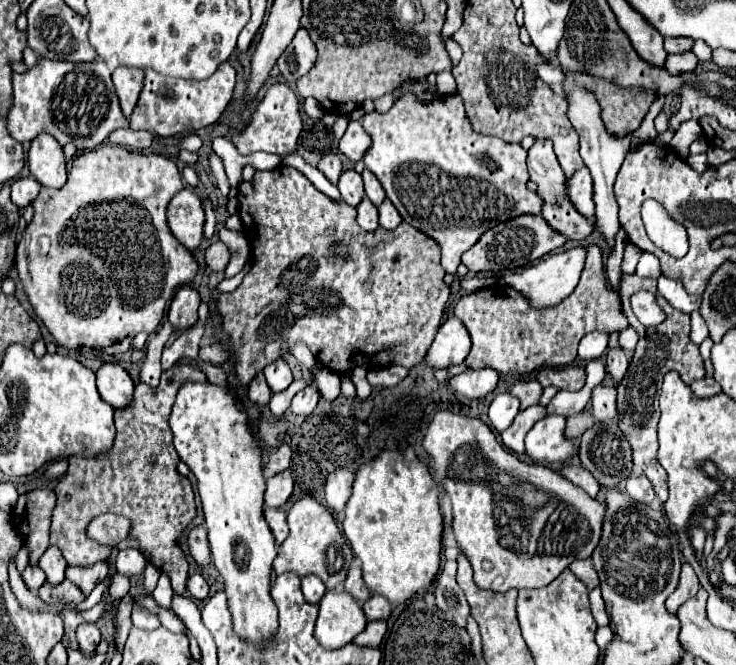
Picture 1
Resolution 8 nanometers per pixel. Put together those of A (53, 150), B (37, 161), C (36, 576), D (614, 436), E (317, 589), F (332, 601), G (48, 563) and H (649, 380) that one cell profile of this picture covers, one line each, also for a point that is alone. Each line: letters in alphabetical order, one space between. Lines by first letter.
A B
C
D
E
F
G
H

